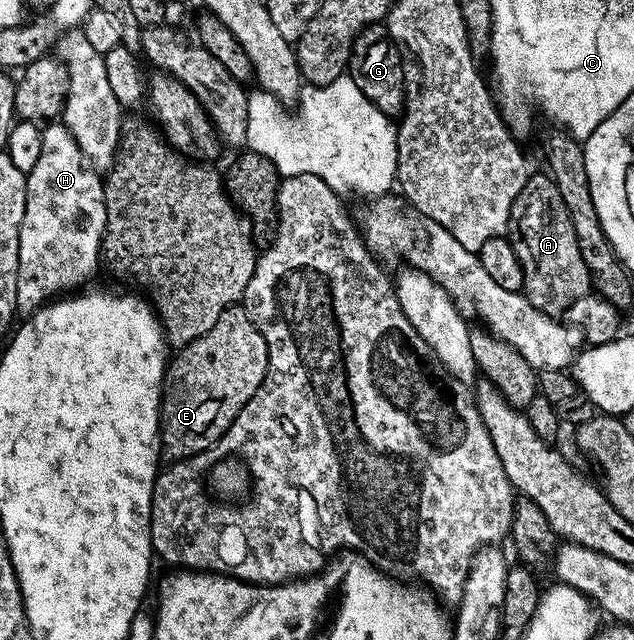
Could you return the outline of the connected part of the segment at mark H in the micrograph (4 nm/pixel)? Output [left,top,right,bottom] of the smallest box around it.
[17,122,106,316]

